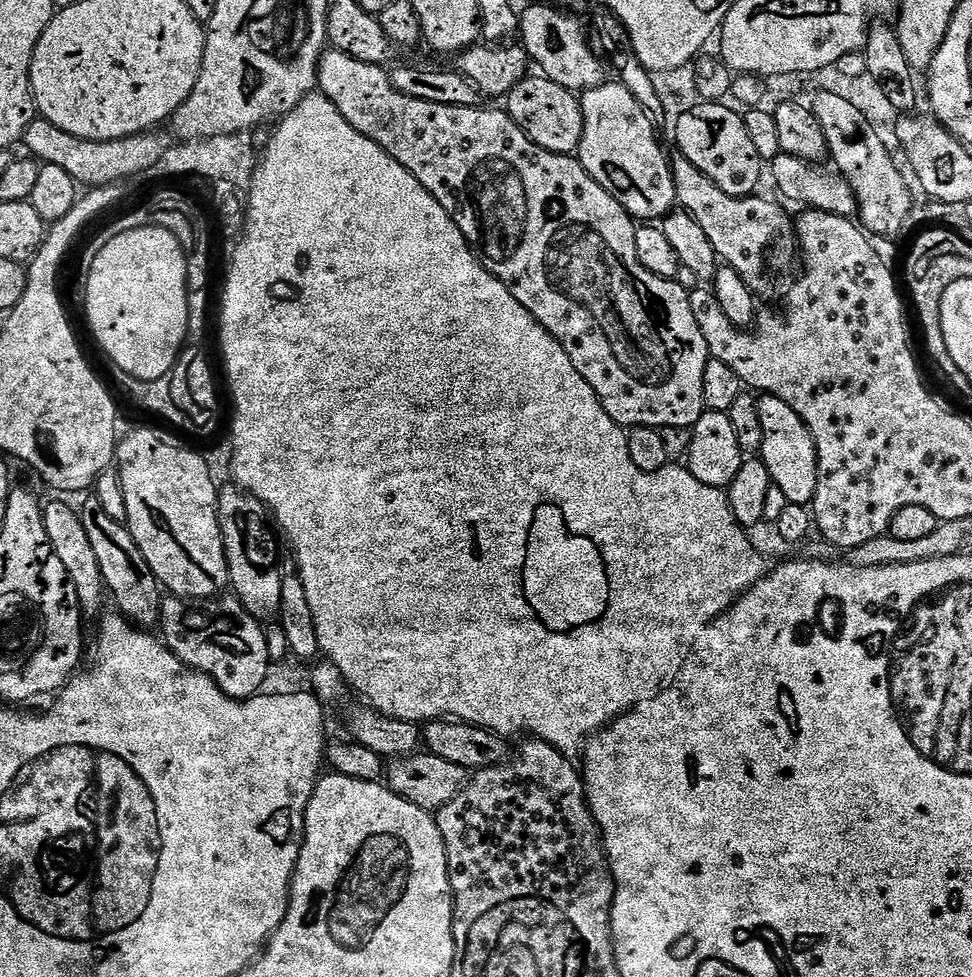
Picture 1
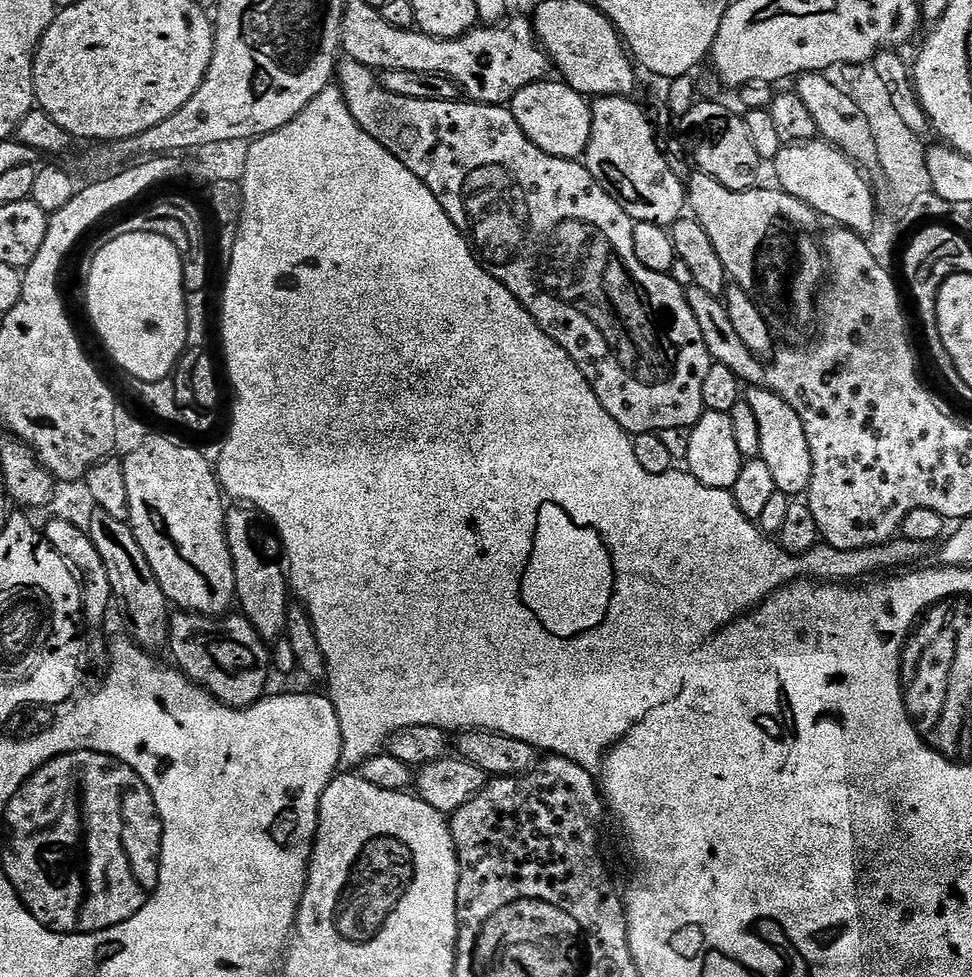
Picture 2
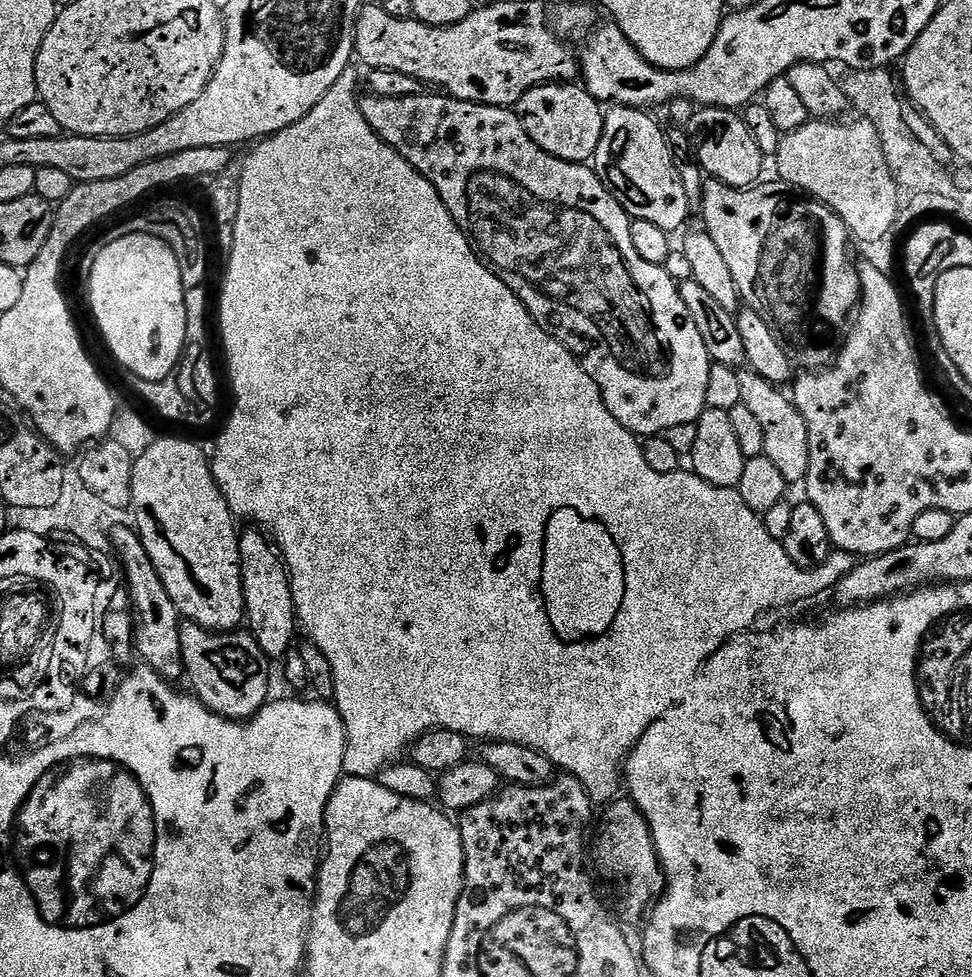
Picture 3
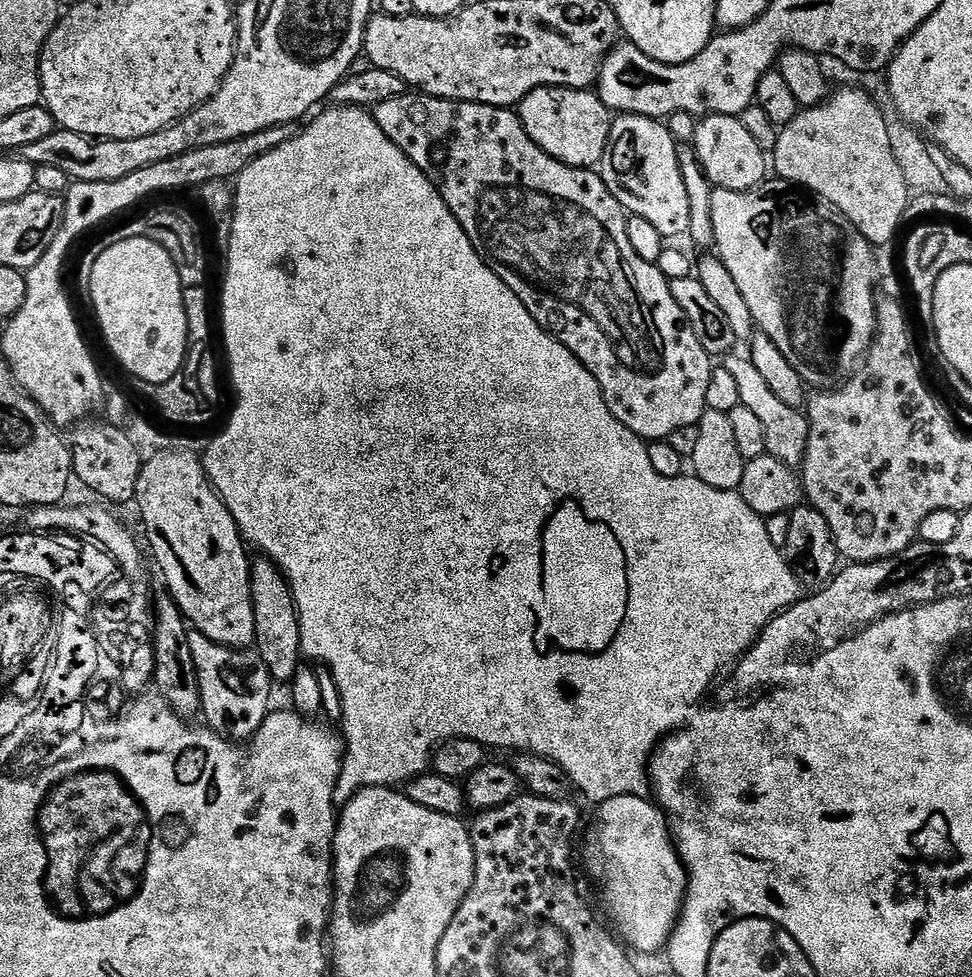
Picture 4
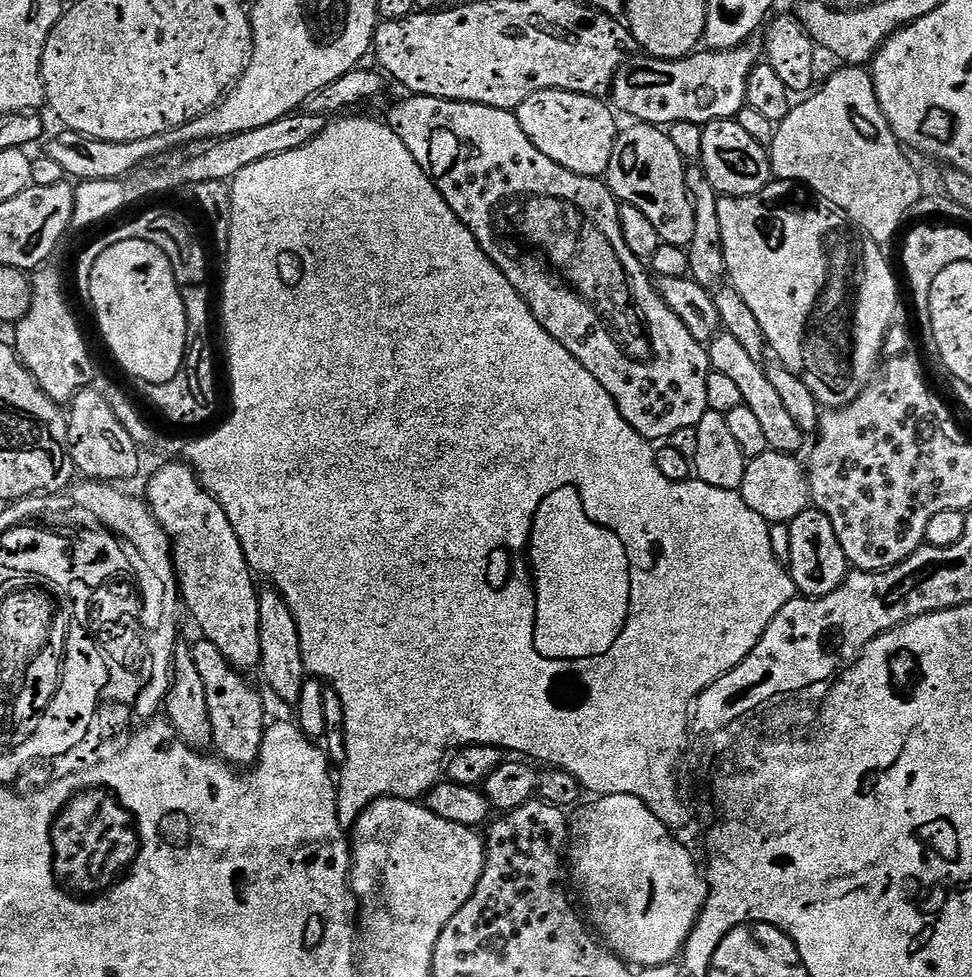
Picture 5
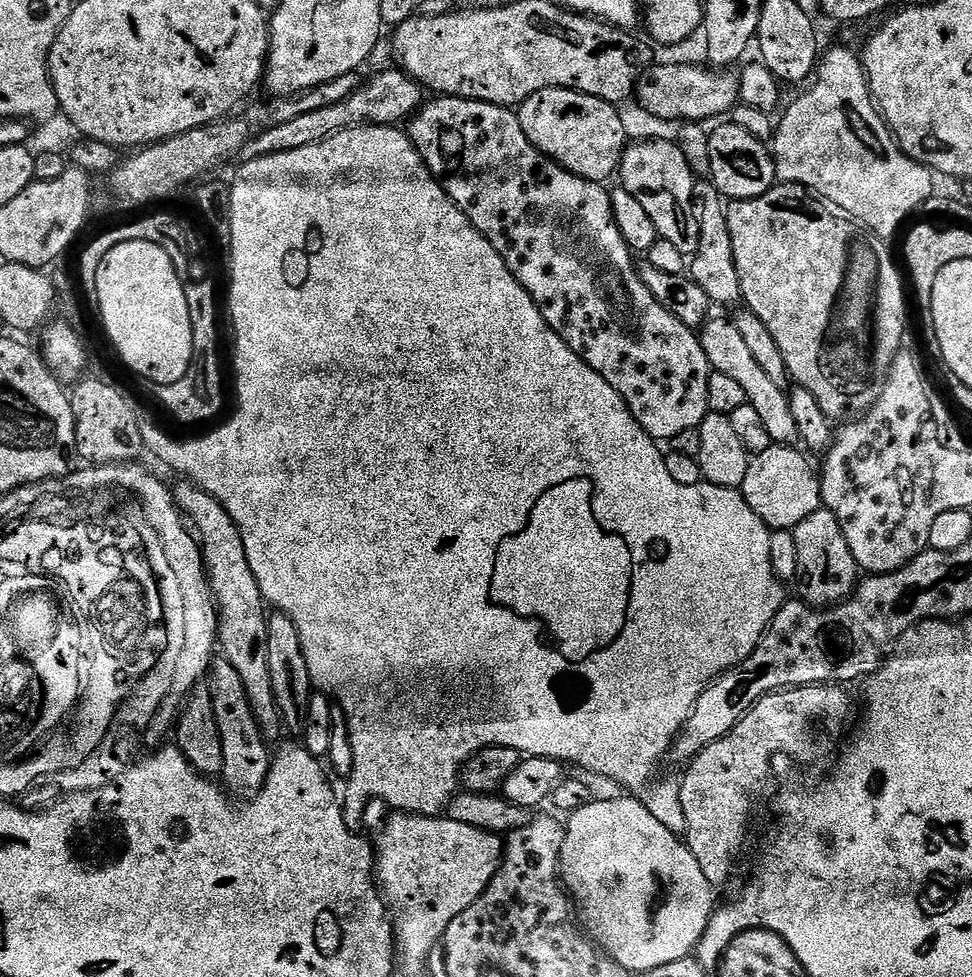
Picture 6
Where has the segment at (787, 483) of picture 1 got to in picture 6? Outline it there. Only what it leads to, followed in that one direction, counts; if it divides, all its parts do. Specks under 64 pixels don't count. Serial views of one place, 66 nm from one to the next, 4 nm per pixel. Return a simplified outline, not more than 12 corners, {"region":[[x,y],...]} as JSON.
{"region":[[731,319],[699,329],[712,372],[746,390],[773,444],[799,441],[789,393],[774,386]]}

